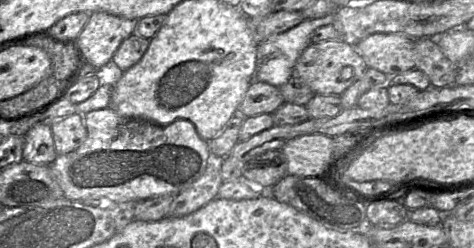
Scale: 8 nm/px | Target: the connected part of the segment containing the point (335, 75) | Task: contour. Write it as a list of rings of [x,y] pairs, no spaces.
[[[348,39],[326,40],[311,43],[296,61],[292,77],[301,79],[315,94],[340,96],[348,87],[359,80],[367,65]]]

